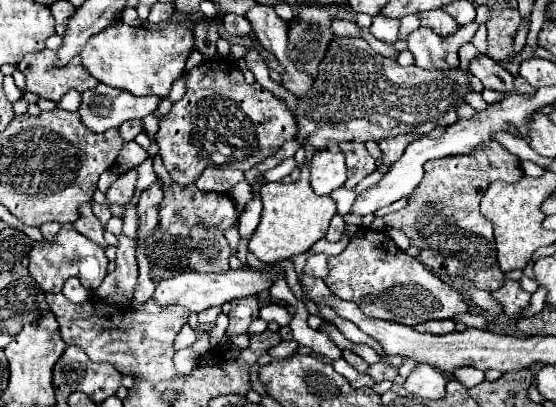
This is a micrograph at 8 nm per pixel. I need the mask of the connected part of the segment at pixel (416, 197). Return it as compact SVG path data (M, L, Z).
M490 140L482 150L470 156L446 156L426 162L424 178L408 196L408 204L384 216L384 222L390 228L402 230L410 238L410 244L420 248L416 260L436 276L466 276L480 290L494 292L502 286L504 274L496 260L492 222L480 212L480 200L494 180L518 178L522 178L520 158L508 152L500 142Z

